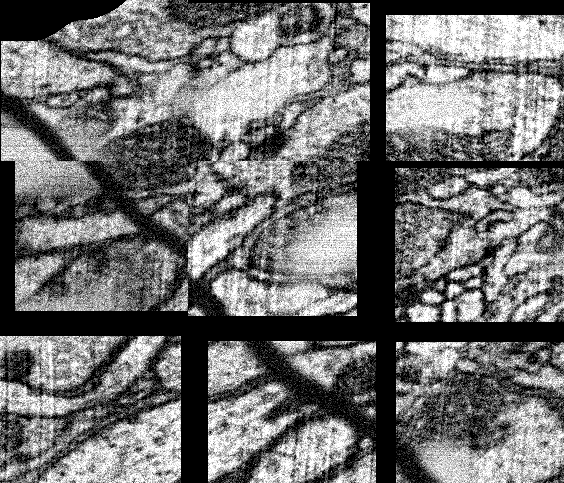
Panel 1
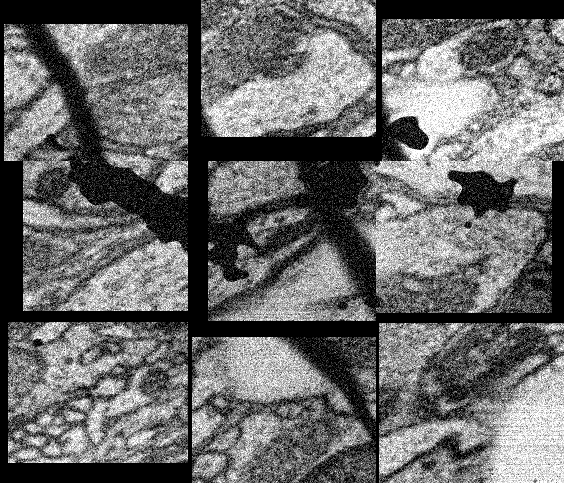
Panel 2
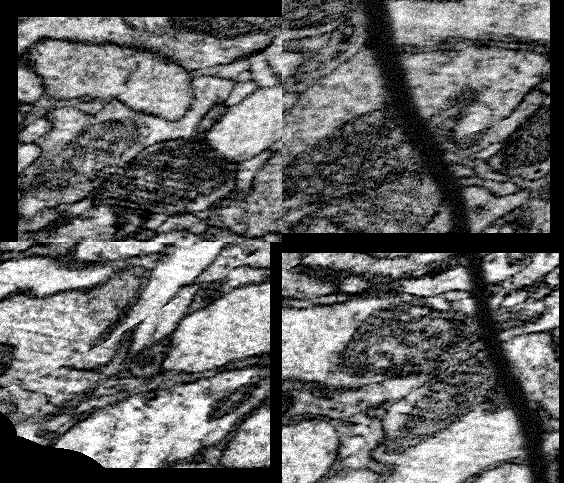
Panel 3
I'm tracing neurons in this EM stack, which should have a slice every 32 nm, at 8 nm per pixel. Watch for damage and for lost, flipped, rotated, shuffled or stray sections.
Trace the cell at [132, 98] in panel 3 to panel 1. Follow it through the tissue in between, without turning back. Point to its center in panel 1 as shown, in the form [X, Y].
[16, 67]

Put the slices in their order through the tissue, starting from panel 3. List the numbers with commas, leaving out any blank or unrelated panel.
3, 2, 1

